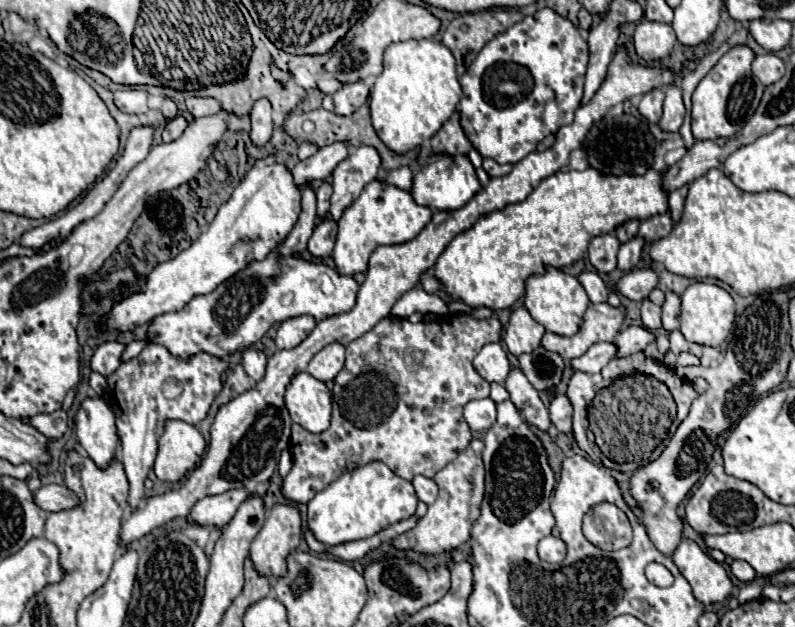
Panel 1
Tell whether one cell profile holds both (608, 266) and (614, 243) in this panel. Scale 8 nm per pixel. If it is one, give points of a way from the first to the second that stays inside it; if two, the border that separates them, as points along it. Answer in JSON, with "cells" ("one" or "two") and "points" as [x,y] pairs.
{"cells":"one","points":[[613,260]]}

